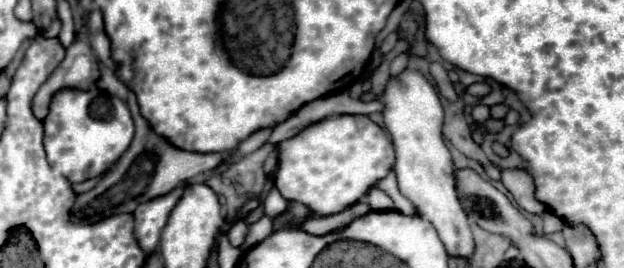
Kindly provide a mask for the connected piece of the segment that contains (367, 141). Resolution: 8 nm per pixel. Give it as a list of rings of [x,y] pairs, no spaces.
[[[334,116],[328,120],[320,120],[300,134],[296,134],[290,140],[284,140],[278,144],[280,150],[280,166],[276,172],[276,186],[280,194],[286,200],[296,200],[302,202],[310,214],[316,216],[330,216],[346,210],[348,206],[356,204],[366,192],[378,184],[392,168],[394,164],[394,146],[386,132],[374,124],[368,116]]]

